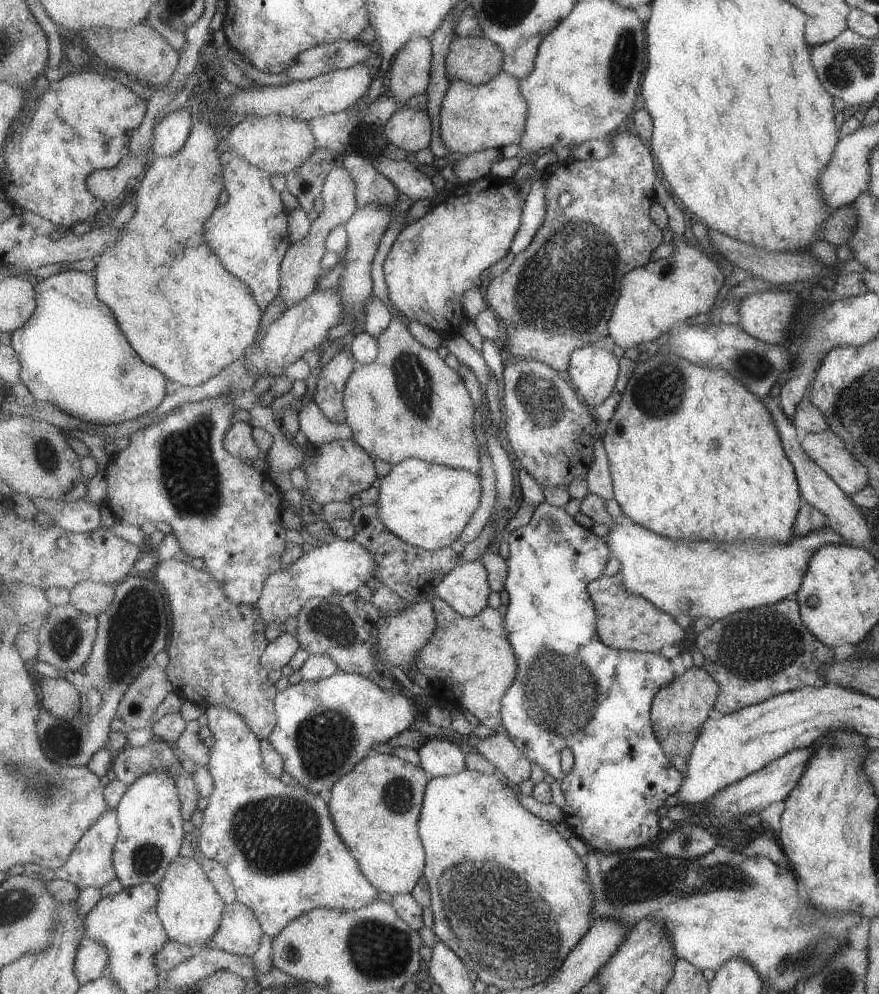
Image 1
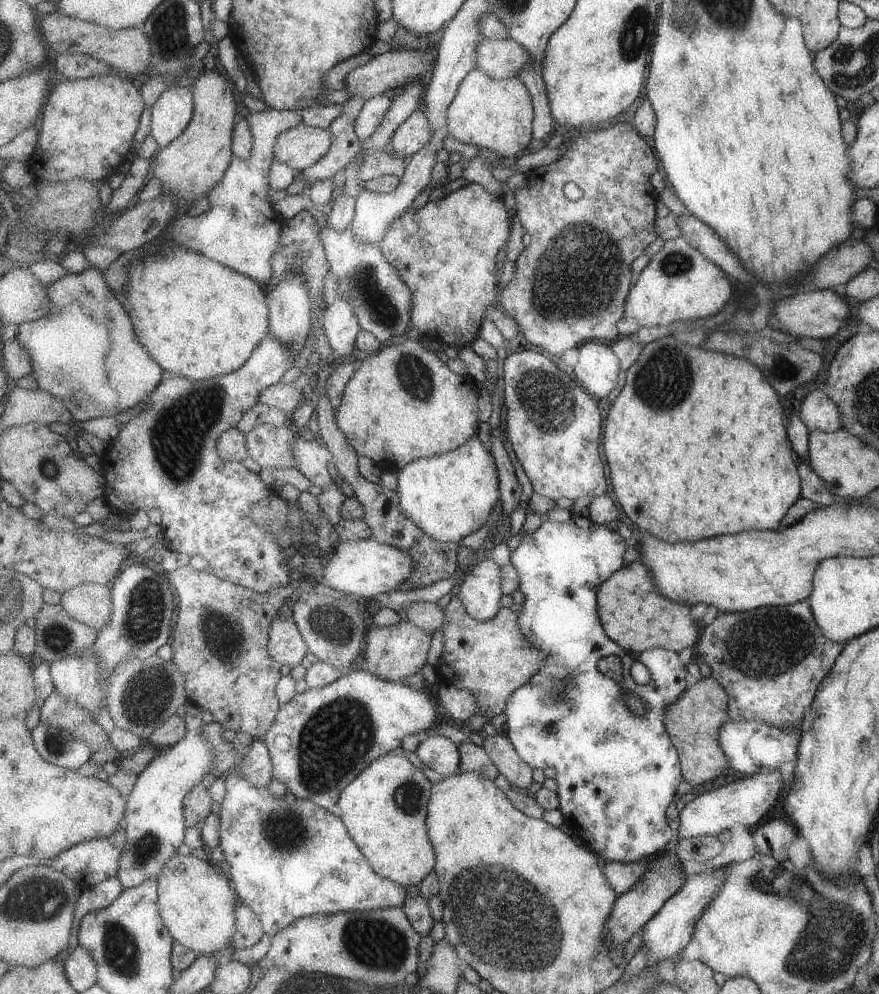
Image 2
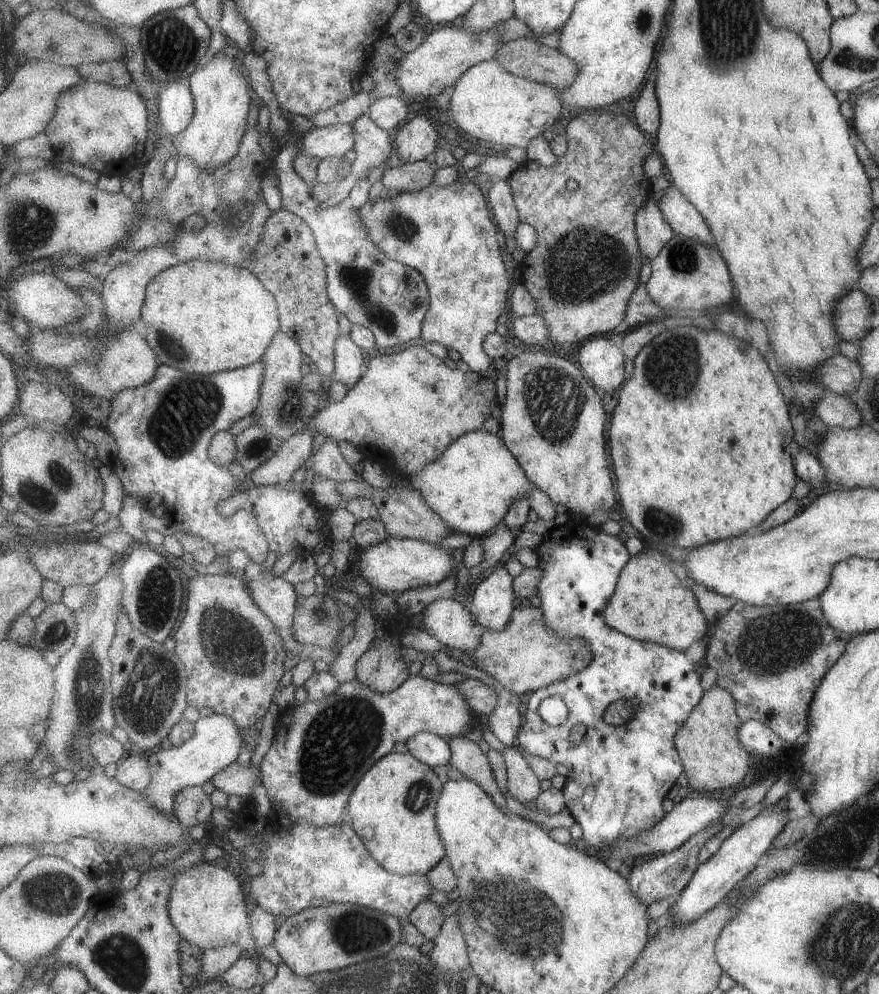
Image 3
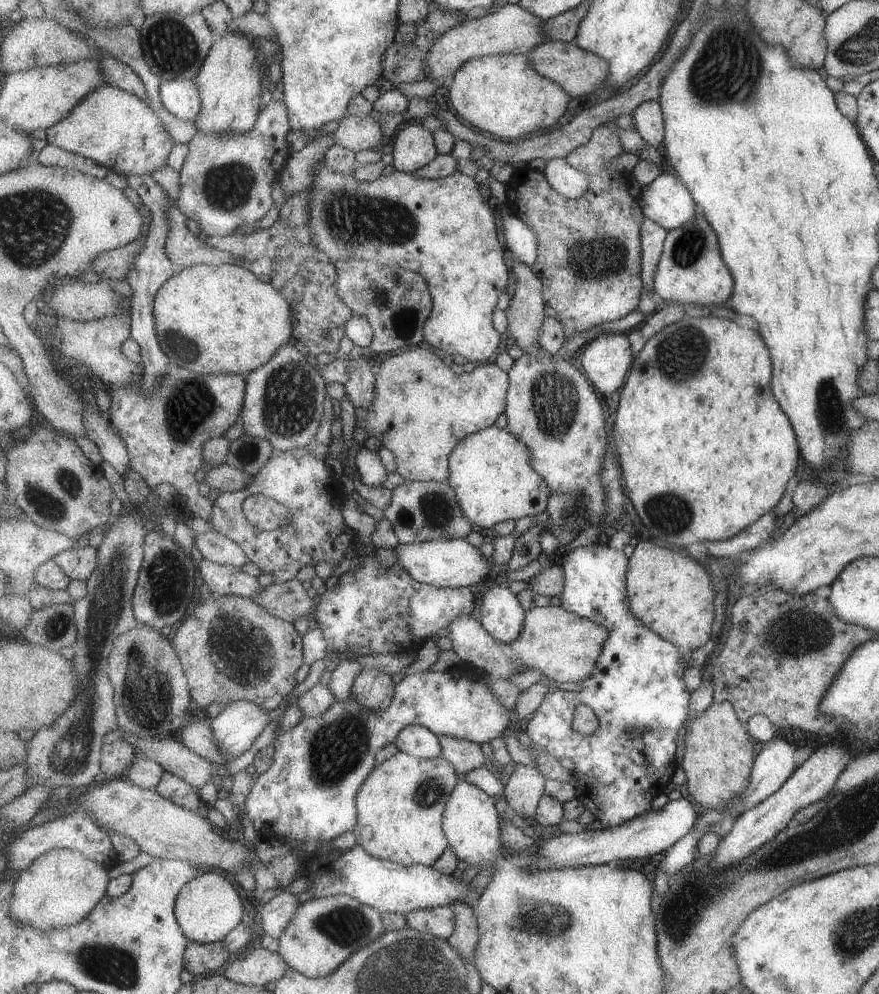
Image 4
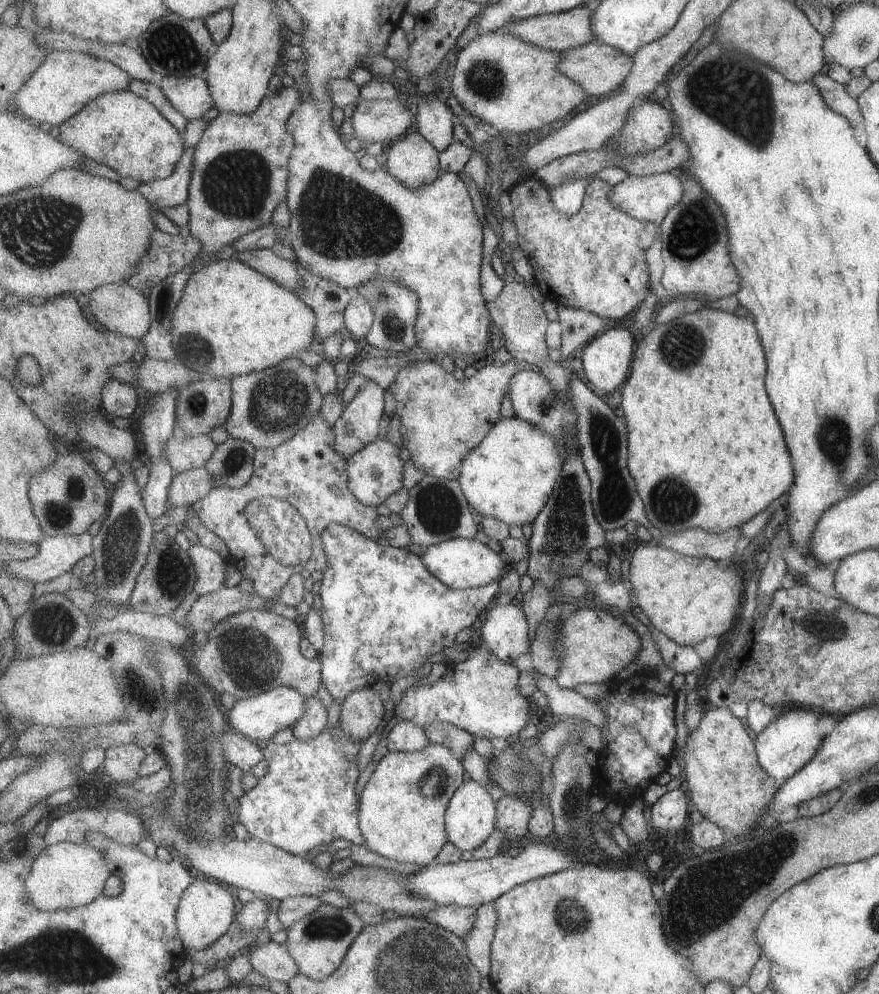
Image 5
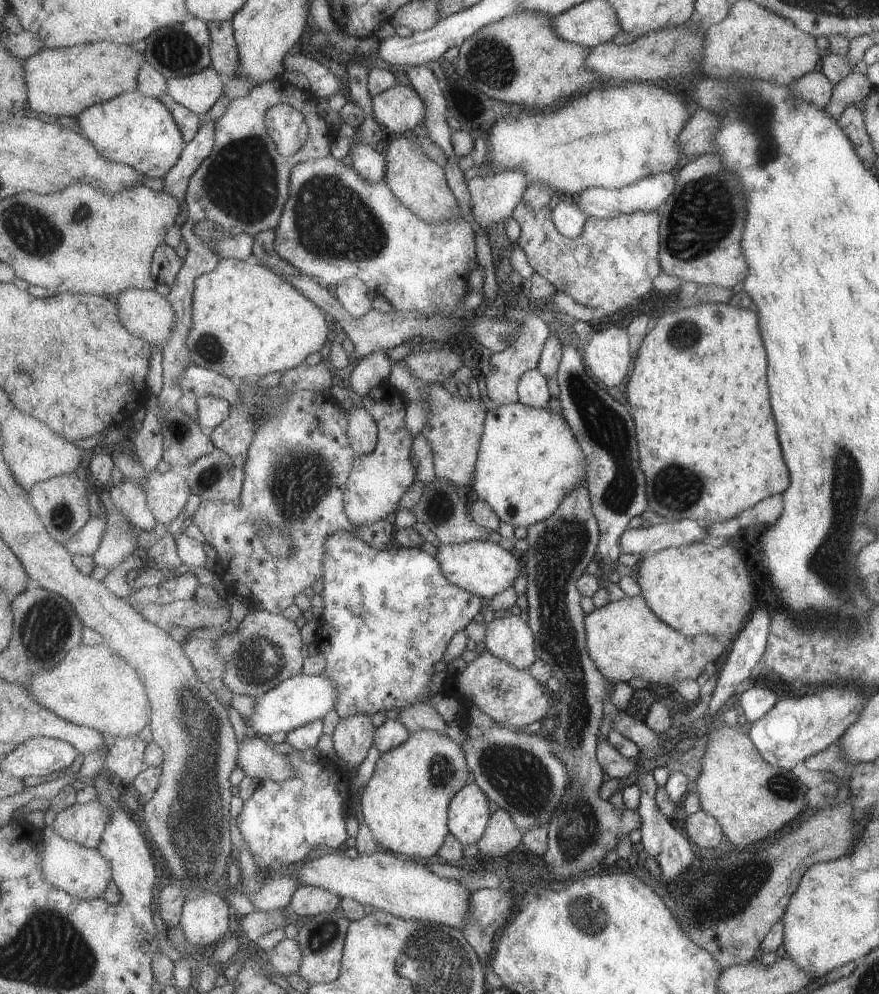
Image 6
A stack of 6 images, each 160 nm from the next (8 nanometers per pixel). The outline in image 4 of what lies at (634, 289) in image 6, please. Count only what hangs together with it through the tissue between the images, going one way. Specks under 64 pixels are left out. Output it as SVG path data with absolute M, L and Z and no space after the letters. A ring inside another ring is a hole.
M620 115L619 117L613 118L611 122L607 122L605 125L600 125L594 130L593 136L591 140L586 145L581 145L579 148L576 148L571 154L568 156L568 162L573 166L584 170L590 174L590 178L588 179L588 189L584 191L584 193L578 199L568 199L566 196L563 196L560 192L557 192L549 184L549 180L547 180L547 176L539 170L534 170L533 168L529 168L527 166L520 166L512 176L512 179L508 182L508 192L507 192L507 204L510 205L510 208L514 211L514 213L523 221L529 228L532 228L537 234L539 239L539 254L537 262L535 266L531 268L534 273L541 279L543 283L543 296L544 301L547 306L553 308L557 313L560 314L559 320L564 324L564 331L566 332L566 338L571 338L578 334L579 331L584 331L585 329L589 329L591 327L597 327L606 322L621 320L625 318L630 312L639 309L639 304L641 304L641 294L643 294L643 275L642 275L642 226L645 220L645 214L639 201L637 200L636 191L638 189L638 184L636 180L636 176L634 175L634 171L618 171L611 170L611 168L607 168L607 164L613 160L613 158L617 158L619 154L623 154L626 150L623 148L621 144L620 136L616 133L616 128L621 127L624 129L635 129L634 115Z

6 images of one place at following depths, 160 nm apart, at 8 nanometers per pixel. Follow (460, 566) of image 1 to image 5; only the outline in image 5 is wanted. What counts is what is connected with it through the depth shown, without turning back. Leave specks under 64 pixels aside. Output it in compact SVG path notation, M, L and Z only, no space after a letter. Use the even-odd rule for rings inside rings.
M515 604L493 605L485 614L482 640L503 662L515 662L521 654L531 654L531 626L525 611Z

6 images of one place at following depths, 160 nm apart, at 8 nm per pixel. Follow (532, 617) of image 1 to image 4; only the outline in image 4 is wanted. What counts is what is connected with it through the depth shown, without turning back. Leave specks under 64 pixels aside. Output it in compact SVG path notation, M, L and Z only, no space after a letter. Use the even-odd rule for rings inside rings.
M595 543L593 546L578 547L573 551L566 554L561 566L564 568L566 574L566 581L564 584L564 591L559 596L562 601L561 607L565 610L569 610L570 613L580 614L582 617L593 619L595 622L601 623L610 630L610 637L608 642L604 646L604 650L601 653L600 660L596 664L595 672L587 677L583 682L585 687L579 692L565 691L562 689L556 689L552 693L549 693L542 701L543 704L536 710L534 717L529 721L527 725L527 734L537 743L540 747L543 747L547 753L551 753L558 759L567 757L573 760L575 767L572 770L573 783L576 784L577 799L585 806L585 809L591 812L595 818L597 818L605 828L616 827L617 825L625 824L627 821L631 821L638 816L641 816L644 812L647 812L651 806L651 800L657 796L657 794L667 793L672 787L671 778L675 774L675 770L679 766L678 760L678 738L680 736L681 727L687 720L690 711L690 702L692 692L687 690L685 686L685 669L689 666L689 662L683 660L683 654L679 652L679 648L676 644L665 640L660 634L657 634L654 630L651 630L641 619L637 618L637 615L632 611L632 606L629 602L628 593L628 564L629 559L622 551L617 551L606 546L601 546ZM581 705L587 705L591 707L595 714L599 717L599 728L589 736L583 736L576 732L574 729L574 720L576 710Z

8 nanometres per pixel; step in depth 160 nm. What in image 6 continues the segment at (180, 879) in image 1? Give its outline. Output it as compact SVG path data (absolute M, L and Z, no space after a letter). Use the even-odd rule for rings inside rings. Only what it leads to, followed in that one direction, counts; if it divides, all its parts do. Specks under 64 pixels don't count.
M197 894L197 898L186 900L179 925L189 944L207 947L232 933L233 913L221 896Z

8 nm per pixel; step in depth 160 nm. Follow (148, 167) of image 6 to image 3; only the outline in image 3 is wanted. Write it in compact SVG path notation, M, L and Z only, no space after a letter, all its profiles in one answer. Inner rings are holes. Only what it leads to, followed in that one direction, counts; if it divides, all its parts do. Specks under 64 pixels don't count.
M81 82L61 94L55 118L44 133L51 141L55 159L75 162L101 175L121 178L142 163L143 150L147 150L147 138L152 127L149 111L139 91L133 92L105 82Z

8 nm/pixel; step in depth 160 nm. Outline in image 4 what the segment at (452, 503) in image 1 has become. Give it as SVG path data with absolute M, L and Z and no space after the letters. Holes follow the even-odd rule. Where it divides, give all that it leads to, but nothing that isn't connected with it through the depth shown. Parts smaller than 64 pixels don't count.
M496 424L480 433L472 434L453 449L450 456L450 485L456 490L464 513L481 533L484 528L491 528L497 523L509 519L519 520L523 516L535 516L548 510L548 500L552 490L541 473L532 465L532 452L529 447L509 429L502 429Z

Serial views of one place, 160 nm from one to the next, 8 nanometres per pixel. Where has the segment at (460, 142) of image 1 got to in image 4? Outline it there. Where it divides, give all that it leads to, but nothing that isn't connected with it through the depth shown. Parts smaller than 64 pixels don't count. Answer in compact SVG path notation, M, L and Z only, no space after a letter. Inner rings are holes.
M524 54L469 59L451 79L448 96L459 116L475 128L509 141L555 126L565 116L573 98L557 81L542 75Z

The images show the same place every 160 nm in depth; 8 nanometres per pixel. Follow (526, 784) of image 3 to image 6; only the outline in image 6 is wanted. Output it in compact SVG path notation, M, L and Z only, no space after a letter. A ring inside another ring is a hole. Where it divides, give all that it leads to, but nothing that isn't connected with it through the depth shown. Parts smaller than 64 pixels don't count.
M503 808L497 809L477 847L483 856L500 860L523 842L525 832L515 824L515 818Z

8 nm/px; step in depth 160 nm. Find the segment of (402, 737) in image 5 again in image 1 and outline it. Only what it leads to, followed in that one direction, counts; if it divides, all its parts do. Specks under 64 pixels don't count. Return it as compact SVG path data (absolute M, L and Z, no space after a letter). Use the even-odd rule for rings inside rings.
M427 739L417 752L422 768L431 778L460 774L467 769L465 752L447 739Z

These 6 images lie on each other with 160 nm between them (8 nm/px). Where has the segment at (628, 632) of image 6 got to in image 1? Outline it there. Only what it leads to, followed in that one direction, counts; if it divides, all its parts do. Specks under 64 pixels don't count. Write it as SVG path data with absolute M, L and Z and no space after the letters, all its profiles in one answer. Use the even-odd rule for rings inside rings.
M433 597L437 629L431 640L415 654L413 663L425 675L439 702L467 710L487 733L502 730L501 700L517 677L517 656L509 642L505 616L495 608L485 608L475 617L461 616L445 600Z

